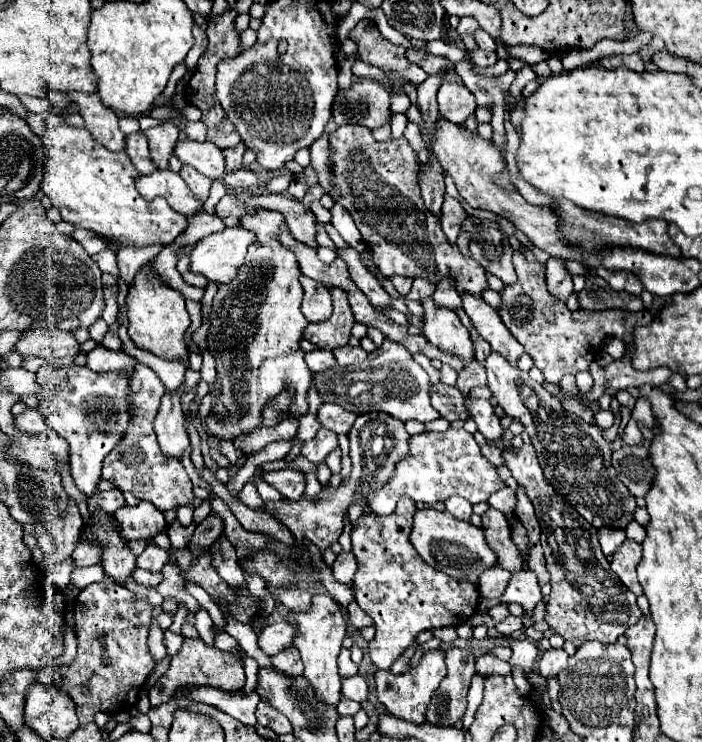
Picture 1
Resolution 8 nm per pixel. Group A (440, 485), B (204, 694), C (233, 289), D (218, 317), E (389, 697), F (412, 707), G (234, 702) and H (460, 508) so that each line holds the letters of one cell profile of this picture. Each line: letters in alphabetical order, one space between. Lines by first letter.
A
B G
C D
E F
H

